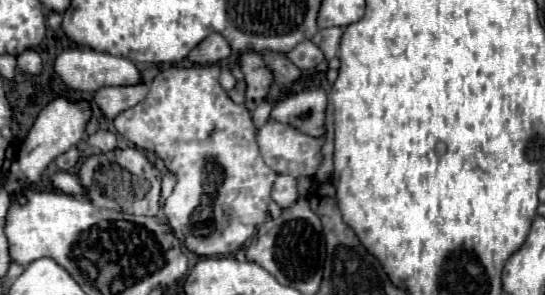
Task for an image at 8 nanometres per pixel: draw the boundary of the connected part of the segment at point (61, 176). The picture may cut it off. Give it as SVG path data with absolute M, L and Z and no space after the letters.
M55 172L51 178L51 184L55 190L61 190L65 194L71 194L71 196L85 196L87 190L83 190L77 182L77 178L69 172Z

